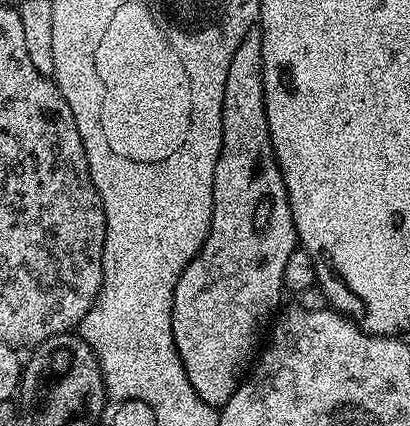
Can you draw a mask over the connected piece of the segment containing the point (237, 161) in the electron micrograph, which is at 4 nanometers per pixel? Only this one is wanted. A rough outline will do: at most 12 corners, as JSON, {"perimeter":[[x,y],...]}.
{"perimeter":[[263,34],[227,66],[211,230],[173,295],[177,353],[223,406],[297,247]]}

